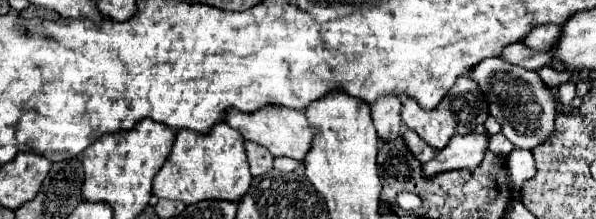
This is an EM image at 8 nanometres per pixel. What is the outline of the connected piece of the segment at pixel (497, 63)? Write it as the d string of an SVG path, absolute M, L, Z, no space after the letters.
M498 57L498 59L484 59L482 63L478 63L478 67L474 67L474 71L470 71L468 77L474 79L482 89L482 93L486 95L490 115L502 125L502 133L514 143L514 147L534 149L536 145L544 143L550 137L556 119L554 95L542 83L536 71L510 65Z

